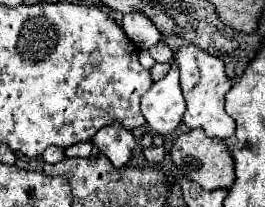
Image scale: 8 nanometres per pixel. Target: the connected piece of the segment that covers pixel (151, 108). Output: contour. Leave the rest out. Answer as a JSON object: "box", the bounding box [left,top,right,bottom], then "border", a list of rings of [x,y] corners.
{"box":[142,59,186,135],"border":[[[172,59],[172,69],[160,81],[156,81],[150,91],[142,97],[142,115],[146,117],[152,131],[160,135],[172,133],[184,117],[186,101],[182,97],[180,79],[178,79],[176,59]]]}

